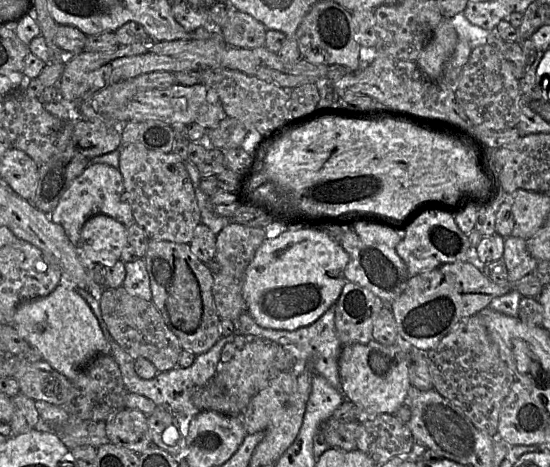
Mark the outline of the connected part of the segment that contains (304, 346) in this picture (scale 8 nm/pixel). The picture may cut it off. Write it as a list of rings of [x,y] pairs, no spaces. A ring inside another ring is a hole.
[[[335,305],[331,306],[311,325],[293,331],[261,327],[248,312],[242,313],[238,318],[238,321],[239,329],[242,334],[263,337],[281,345],[293,356],[297,363],[310,364],[316,374],[323,376],[331,386],[341,390],[338,359],[343,346],[337,336],[335,328]]]

